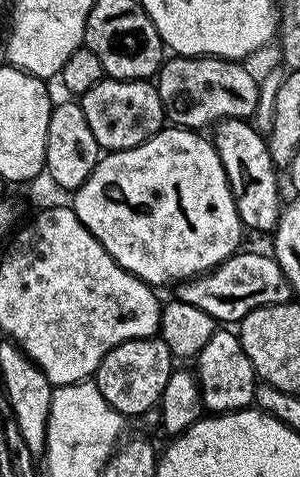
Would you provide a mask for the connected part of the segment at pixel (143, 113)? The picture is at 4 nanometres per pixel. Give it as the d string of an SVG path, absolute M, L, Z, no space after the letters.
M105 78L84 94L81 103L85 119L89 121L89 130L93 130L93 138L97 138L100 149L107 152L120 152L137 146L150 136L156 136L165 124L165 110L161 106L158 87L146 80Z

